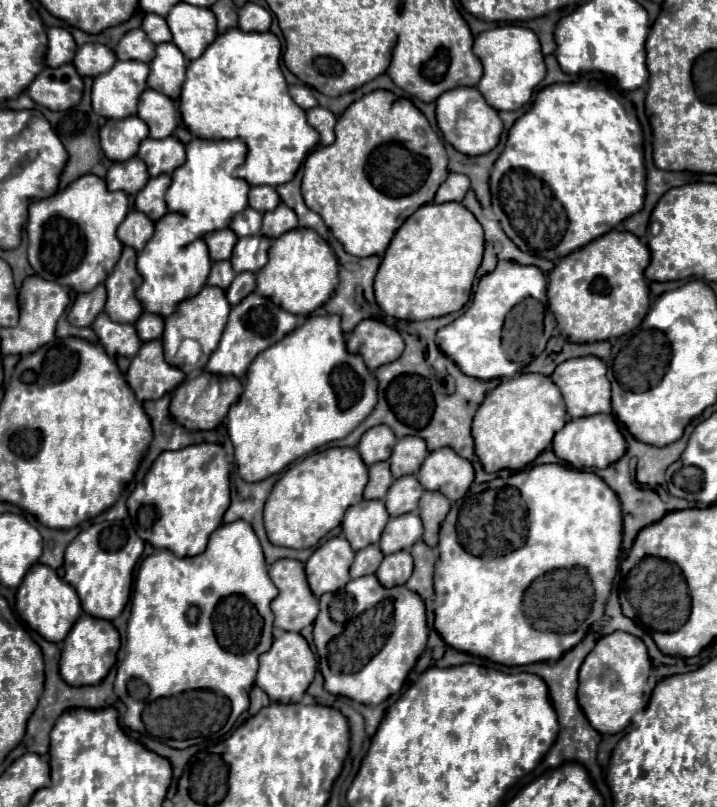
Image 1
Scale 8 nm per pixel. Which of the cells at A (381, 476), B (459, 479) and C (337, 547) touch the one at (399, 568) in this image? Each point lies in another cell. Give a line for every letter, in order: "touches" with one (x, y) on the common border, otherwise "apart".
A: apart
B: apart
C: apart

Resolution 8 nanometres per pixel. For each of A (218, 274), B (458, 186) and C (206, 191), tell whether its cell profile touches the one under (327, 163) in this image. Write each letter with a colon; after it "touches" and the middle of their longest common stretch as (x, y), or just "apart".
A: apart
B: touches (438, 186)
C: apart

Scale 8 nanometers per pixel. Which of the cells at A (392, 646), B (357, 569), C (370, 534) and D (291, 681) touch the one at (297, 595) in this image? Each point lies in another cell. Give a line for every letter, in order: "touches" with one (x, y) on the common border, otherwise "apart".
A: touches (318, 611)
B: apart
C: apart
D: touches (289, 631)

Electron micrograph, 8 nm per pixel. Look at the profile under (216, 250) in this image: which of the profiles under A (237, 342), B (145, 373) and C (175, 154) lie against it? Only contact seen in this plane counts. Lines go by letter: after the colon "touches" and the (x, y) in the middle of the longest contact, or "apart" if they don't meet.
A: apart
B: apart
C: apart

